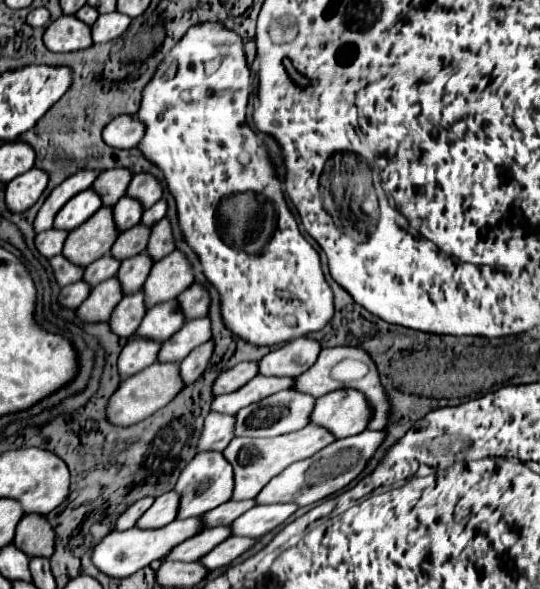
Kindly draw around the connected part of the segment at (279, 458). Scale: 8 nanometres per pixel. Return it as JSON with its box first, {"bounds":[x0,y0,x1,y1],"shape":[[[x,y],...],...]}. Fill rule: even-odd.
{"bounds":[224,423,336,501],"shape":[[[314,423],[306,425],[300,431],[278,435],[278,437],[270,437],[270,439],[260,439],[260,437],[234,437],[230,441],[230,445],[226,447],[226,451],[224,451],[226,459],[234,467],[236,487],[234,487],[232,499],[234,501],[254,499],[264,489],[264,485],[272,477],[276,477],[278,473],[282,473],[288,465],[292,465],[296,461],[302,461],[302,459],[308,459],[310,455],[316,455],[320,449],[324,449],[326,445],[330,445],[334,441],[336,441],[336,437],[328,429],[318,427]]]}

